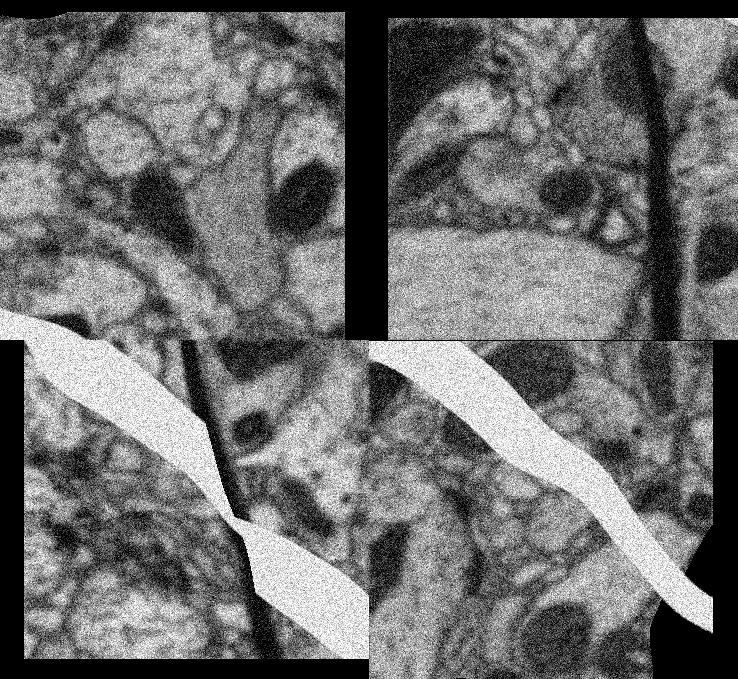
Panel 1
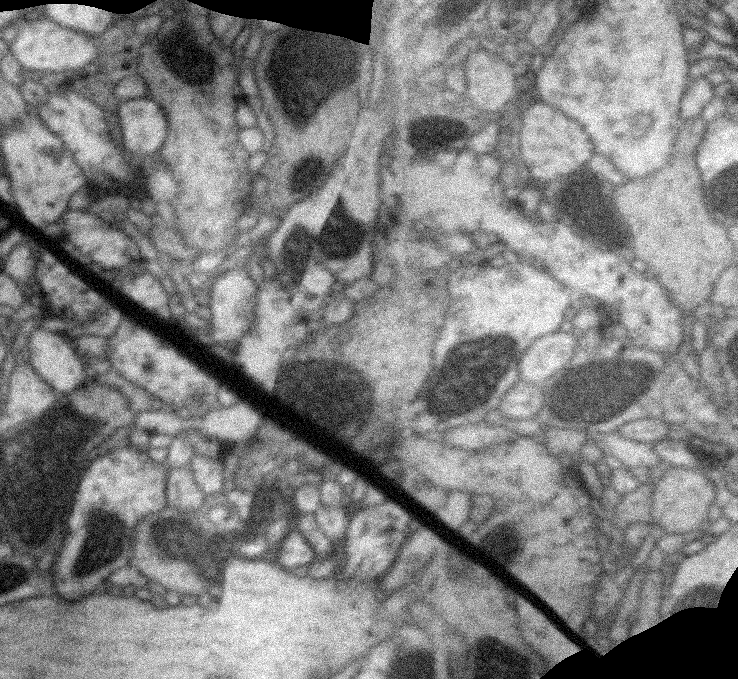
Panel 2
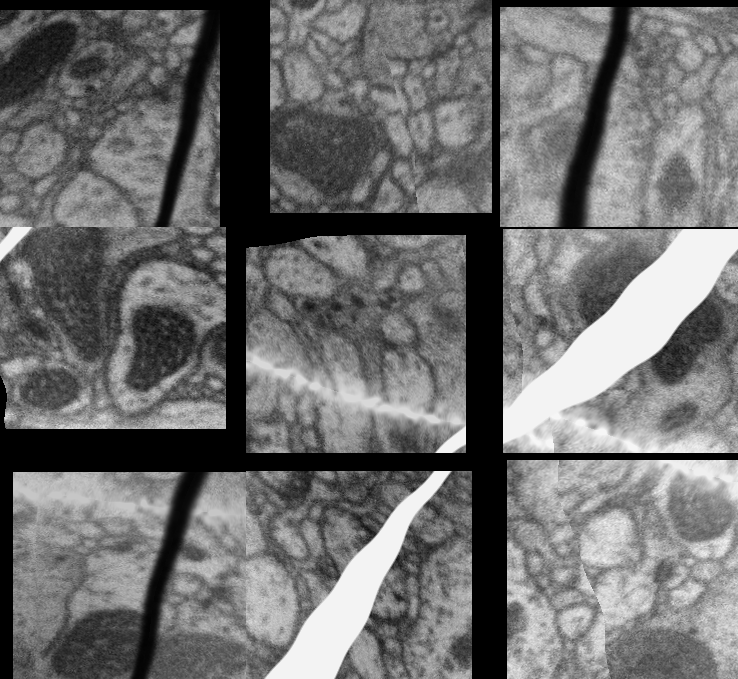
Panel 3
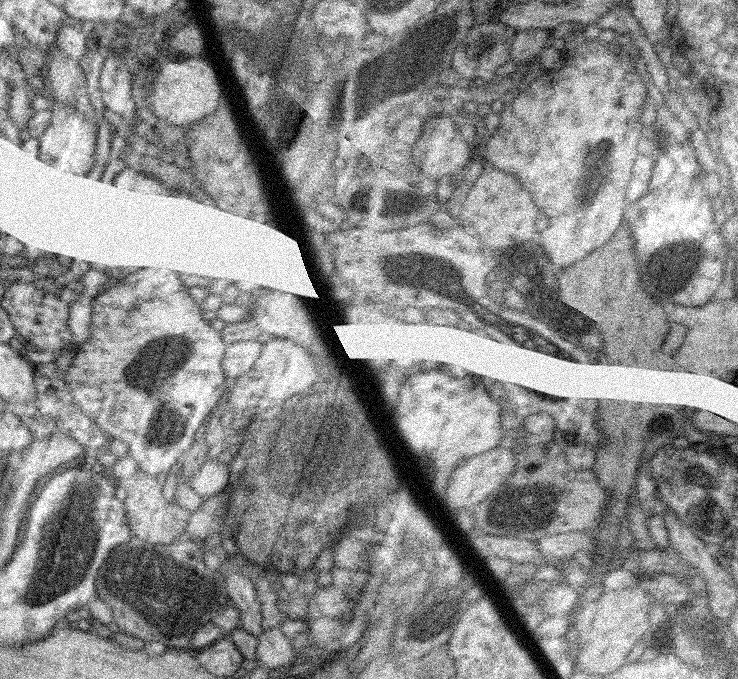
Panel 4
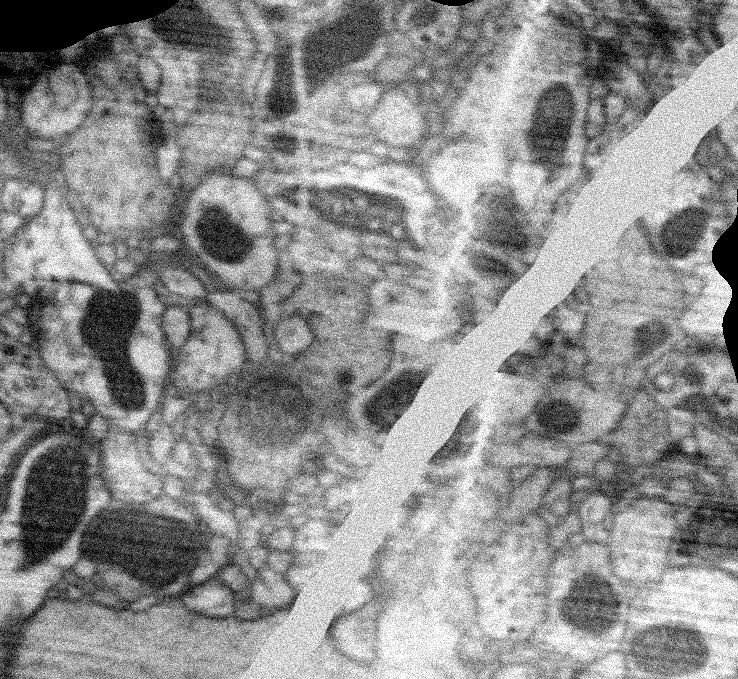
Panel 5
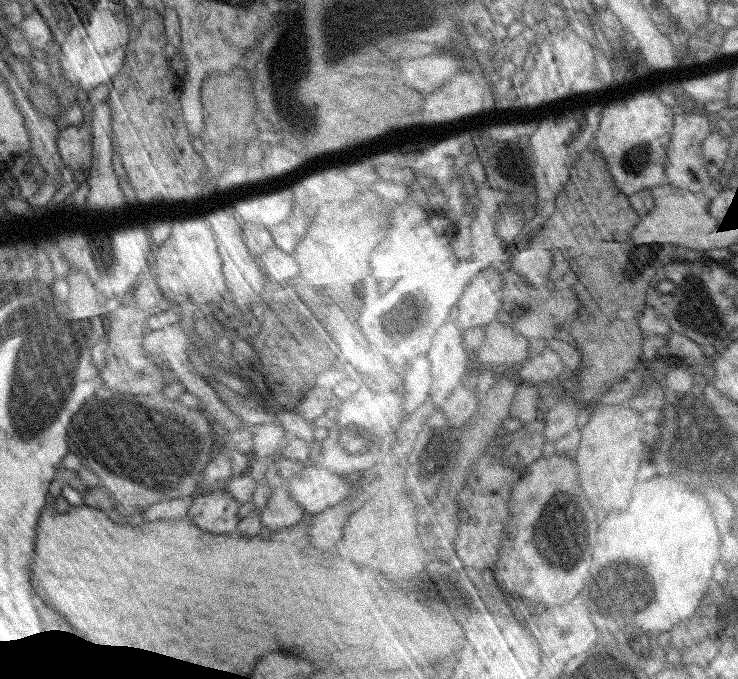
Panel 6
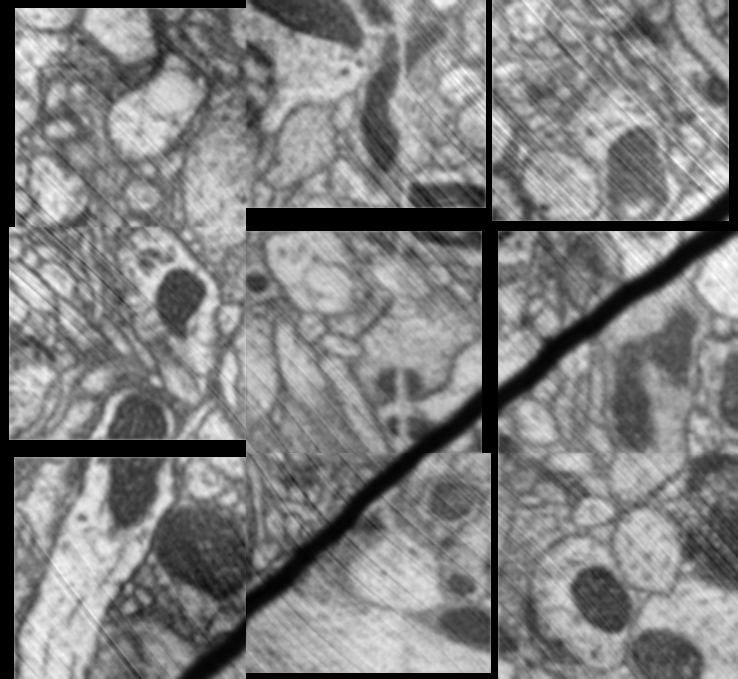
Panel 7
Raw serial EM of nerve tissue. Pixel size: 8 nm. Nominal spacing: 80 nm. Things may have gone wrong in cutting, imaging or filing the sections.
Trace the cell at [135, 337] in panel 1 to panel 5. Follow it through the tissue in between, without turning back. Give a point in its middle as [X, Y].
[520, 393]

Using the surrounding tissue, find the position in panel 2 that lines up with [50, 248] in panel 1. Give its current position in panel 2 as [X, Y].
[479, 261]

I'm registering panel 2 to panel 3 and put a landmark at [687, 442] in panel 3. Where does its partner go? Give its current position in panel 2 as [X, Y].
[314, 206]

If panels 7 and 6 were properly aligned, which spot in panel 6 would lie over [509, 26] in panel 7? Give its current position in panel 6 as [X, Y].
[491, 5]

